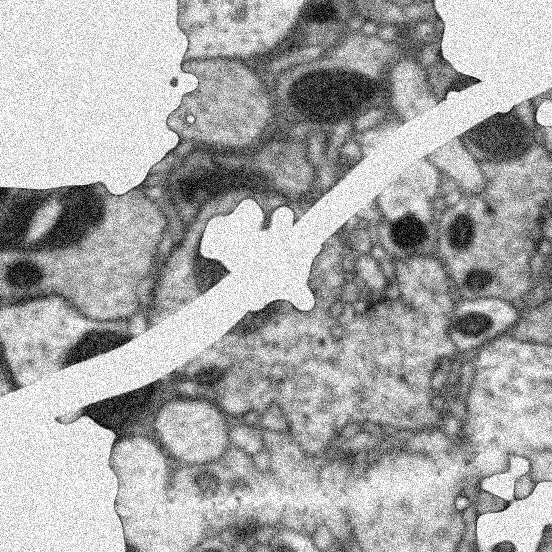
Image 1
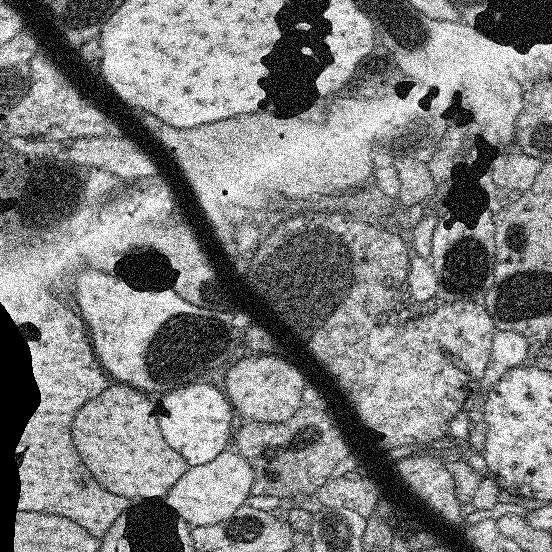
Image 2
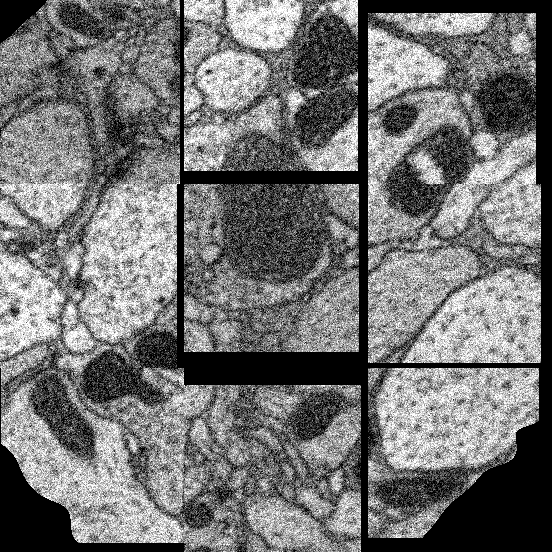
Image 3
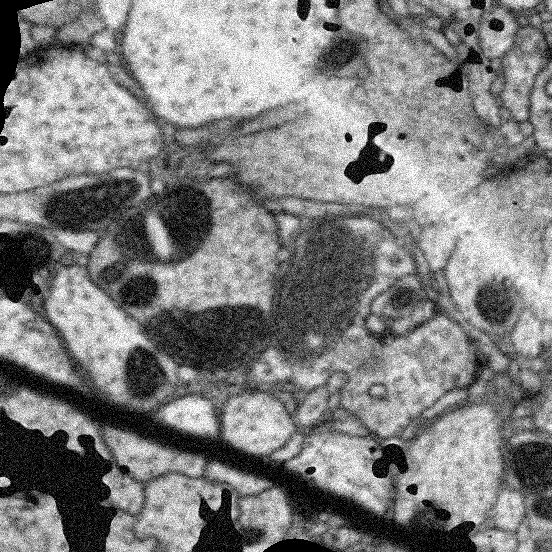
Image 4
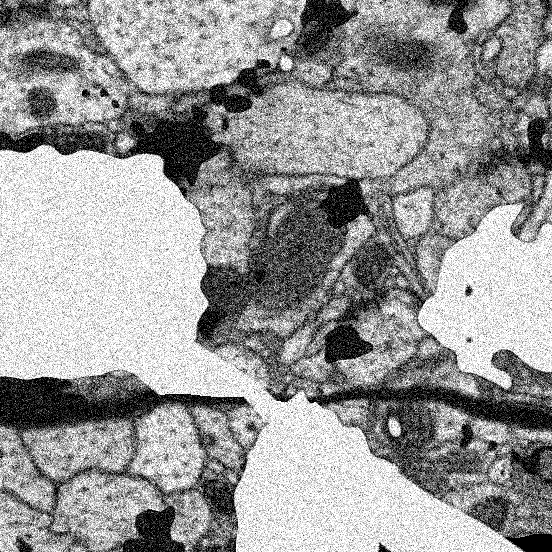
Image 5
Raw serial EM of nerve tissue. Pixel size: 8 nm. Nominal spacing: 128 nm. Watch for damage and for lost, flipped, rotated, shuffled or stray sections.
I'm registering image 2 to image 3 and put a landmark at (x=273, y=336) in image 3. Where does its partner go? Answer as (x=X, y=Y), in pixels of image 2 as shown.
(x=396, y=195)

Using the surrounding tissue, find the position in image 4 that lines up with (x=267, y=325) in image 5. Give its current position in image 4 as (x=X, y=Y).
(x=300, y=368)

